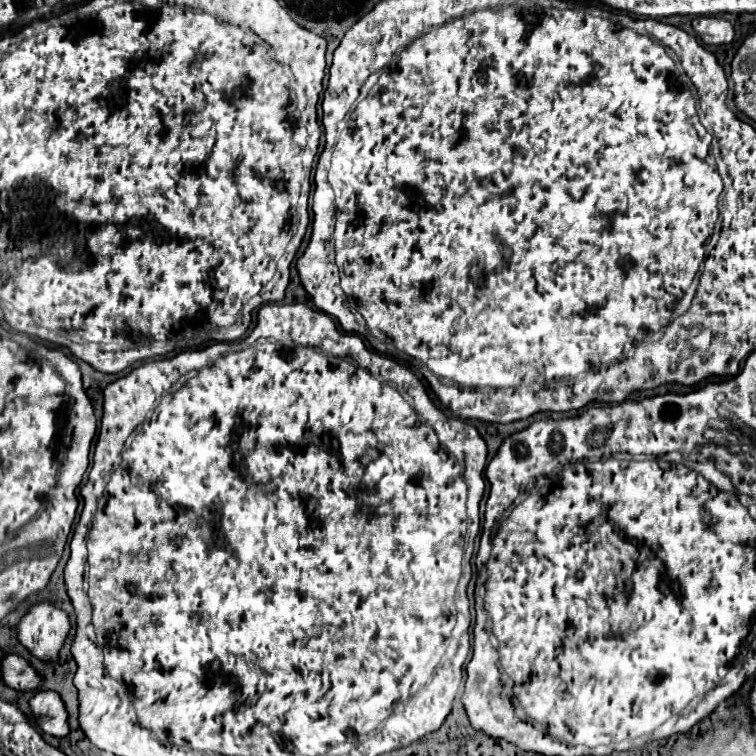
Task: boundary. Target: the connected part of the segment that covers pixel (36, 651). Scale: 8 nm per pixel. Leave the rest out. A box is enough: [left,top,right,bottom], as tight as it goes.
[19,605,71,661]

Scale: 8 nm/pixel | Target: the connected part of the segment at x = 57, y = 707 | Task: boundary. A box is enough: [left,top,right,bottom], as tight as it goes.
[31,691,69,737]

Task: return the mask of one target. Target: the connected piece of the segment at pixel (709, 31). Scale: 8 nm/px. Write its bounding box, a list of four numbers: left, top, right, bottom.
[693,17,733,45]

